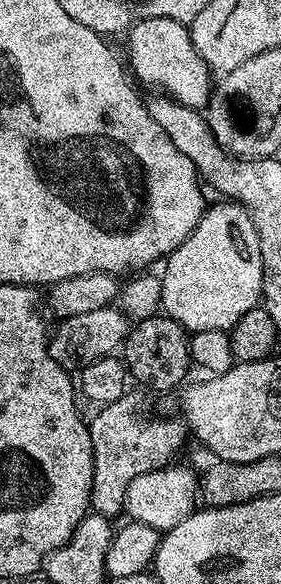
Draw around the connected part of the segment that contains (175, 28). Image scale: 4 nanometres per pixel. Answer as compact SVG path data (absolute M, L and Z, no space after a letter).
M140 17L132 25L127 38L127 50L131 53L130 69L134 77L143 82L156 82L160 91L166 92L176 102L196 108L206 107L213 93L213 75L205 60L197 52L190 29L184 23L168 18Z

